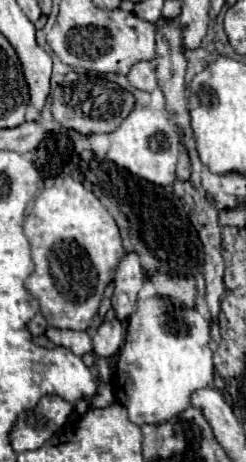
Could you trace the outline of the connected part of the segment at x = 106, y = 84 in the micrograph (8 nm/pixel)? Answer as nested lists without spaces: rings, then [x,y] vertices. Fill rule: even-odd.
[[[68,72],[64,82],[52,92],[54,120],[80,134],[112,132],[132,112],[132,108],[134,108],[134,96],[130,92],[96,74]]]

